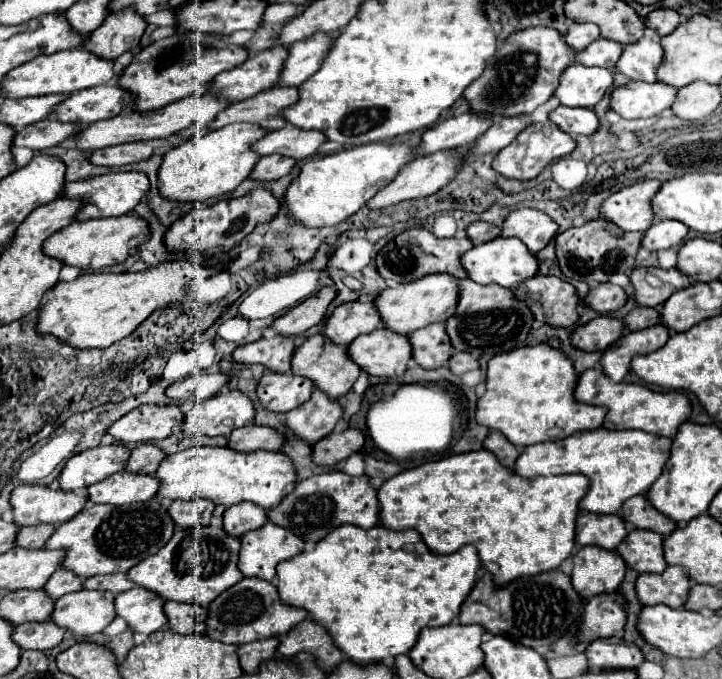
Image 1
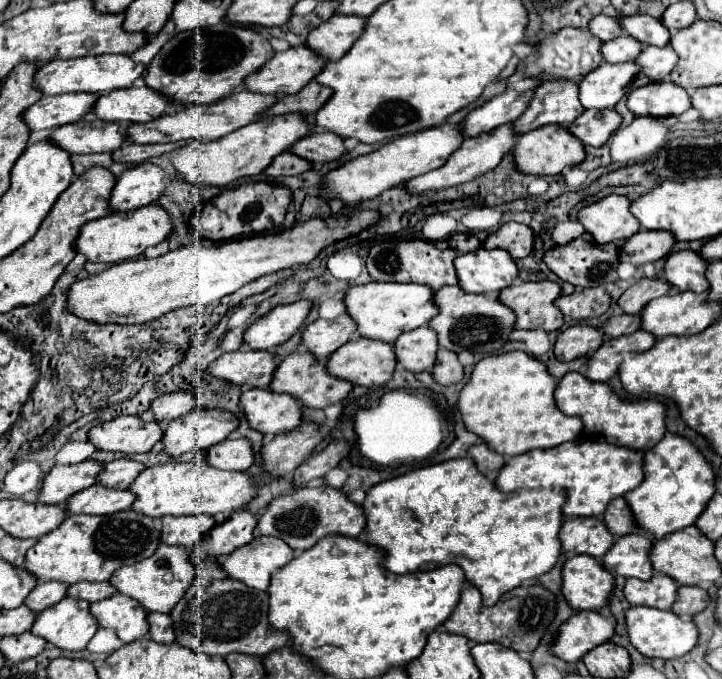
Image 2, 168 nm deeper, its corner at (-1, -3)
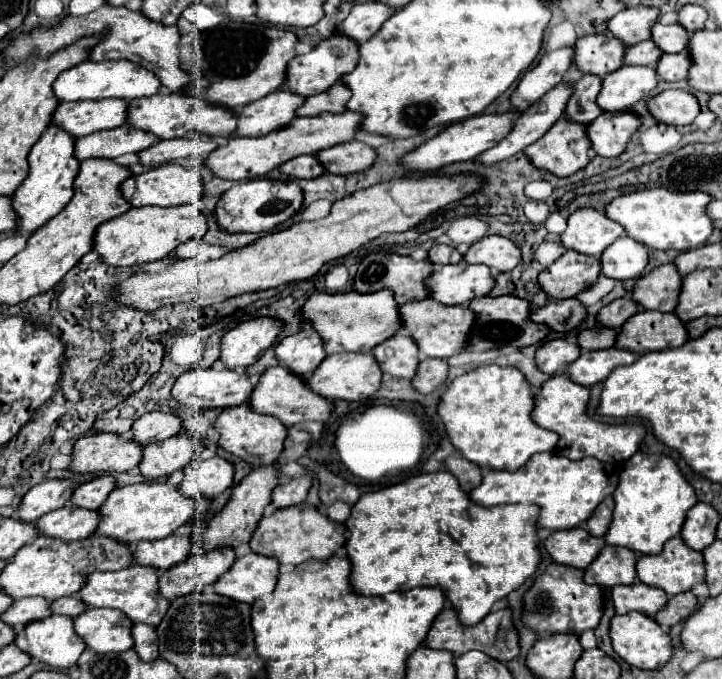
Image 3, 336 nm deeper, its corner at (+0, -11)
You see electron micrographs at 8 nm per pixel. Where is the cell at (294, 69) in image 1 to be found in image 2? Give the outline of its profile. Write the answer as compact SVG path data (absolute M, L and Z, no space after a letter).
M331 17L329 21L321 23L317 29L313 29L307 37L305 47L309 47L315 55L337 61L349 47L357 41L357 37L363 31L363 17Z

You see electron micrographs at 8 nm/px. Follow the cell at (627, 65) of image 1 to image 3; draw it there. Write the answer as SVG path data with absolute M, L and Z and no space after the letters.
M664 53L660 57L660 63L656 65L656 71L660 79L664 81L682 81L688 77L688 69L692 65L690 53Z

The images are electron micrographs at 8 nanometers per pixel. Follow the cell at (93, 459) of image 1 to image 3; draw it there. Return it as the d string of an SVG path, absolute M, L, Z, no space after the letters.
M50 479L34 485L20 501L16 517L24 523L34 523L40 515L46 515L54 509L60 509L72 497L76 483L70 479Z

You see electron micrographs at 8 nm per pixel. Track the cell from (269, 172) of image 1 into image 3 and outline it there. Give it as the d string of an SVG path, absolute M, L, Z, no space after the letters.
M300 155L284 163L280 169L284 175L296 177L296 179L314 179L326 171L316 155Z

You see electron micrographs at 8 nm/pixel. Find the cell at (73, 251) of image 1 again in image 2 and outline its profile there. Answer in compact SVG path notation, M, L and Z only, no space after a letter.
M147 205L135 211L119 211L109 213L97 221L89 221L81 227L73 247L77 253L83 253L87 261L103 261L103 263L121 263L127 259L135 259L145 253L147 247L159 245L171 233L171 217L165 209L157 205Z

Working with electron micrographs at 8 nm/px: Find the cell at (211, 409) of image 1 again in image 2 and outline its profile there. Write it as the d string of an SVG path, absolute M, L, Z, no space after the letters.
M199 407L167 425L163 435L163 451L177 457L187 451L209 449L227 439L237 427L239 419L233 413Z

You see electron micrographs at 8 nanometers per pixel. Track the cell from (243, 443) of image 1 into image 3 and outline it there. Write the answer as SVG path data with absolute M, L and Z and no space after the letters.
M210 457L206 461L190 461L184 467L184 479L178 483L178 491L192 499L214 499L228 487L232 487L234 467L226 461Z

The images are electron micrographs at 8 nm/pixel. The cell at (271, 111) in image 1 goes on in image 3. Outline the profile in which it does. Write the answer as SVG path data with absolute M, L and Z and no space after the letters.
M336 83L328 91L308 97L304 107L300 107L300 115L316 117L320 113L342 113L346 109L350 95L352 91L344 83Z

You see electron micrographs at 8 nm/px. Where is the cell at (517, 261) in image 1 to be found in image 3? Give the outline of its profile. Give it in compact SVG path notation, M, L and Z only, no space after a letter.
M444 265L434 267L432 275L424 279L428 297L442 305L466 305L474 297L490 293L494 277L484 265Z

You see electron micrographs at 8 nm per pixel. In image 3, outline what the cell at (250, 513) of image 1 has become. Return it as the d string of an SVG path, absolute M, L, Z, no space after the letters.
M212 551L212 555L188 557L186 561L170 567L158 577L158 593L172 601L174 597L196 593L212 585L234 563L234 551Z

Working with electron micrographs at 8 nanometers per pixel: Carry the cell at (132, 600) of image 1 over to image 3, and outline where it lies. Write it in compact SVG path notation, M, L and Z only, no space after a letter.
M86 609L82 615L78 615L74 619L76 635L94 653L114 653L114 651L132 649L132 635L128 635L130 627L132 627L132 623L128 623L128 617L116 609Z

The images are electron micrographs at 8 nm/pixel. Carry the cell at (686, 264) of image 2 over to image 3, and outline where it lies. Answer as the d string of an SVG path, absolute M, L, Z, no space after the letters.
M662 265L650 271L648 275L642 275L636 283L632 293L632 299L642 309L656 309L662 313L668 313L676 307L676 297L680 293L680 273L676 267Z

